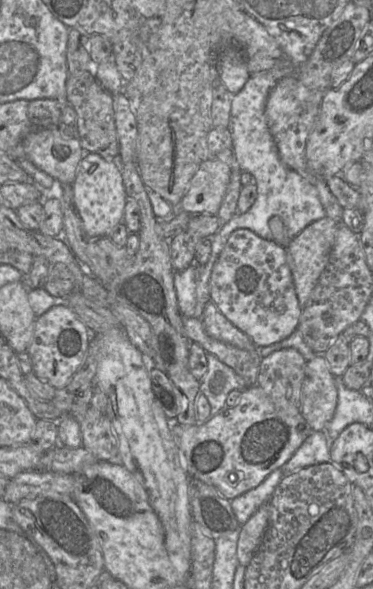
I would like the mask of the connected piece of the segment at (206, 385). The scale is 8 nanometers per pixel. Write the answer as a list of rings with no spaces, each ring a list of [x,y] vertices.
[[[207,353],[208,368],[199,380],[199,390],[208,399],[211,416],[215,416],[226,406],[226,399],[232,390],[246,389],[244,379],[216,356]]]

